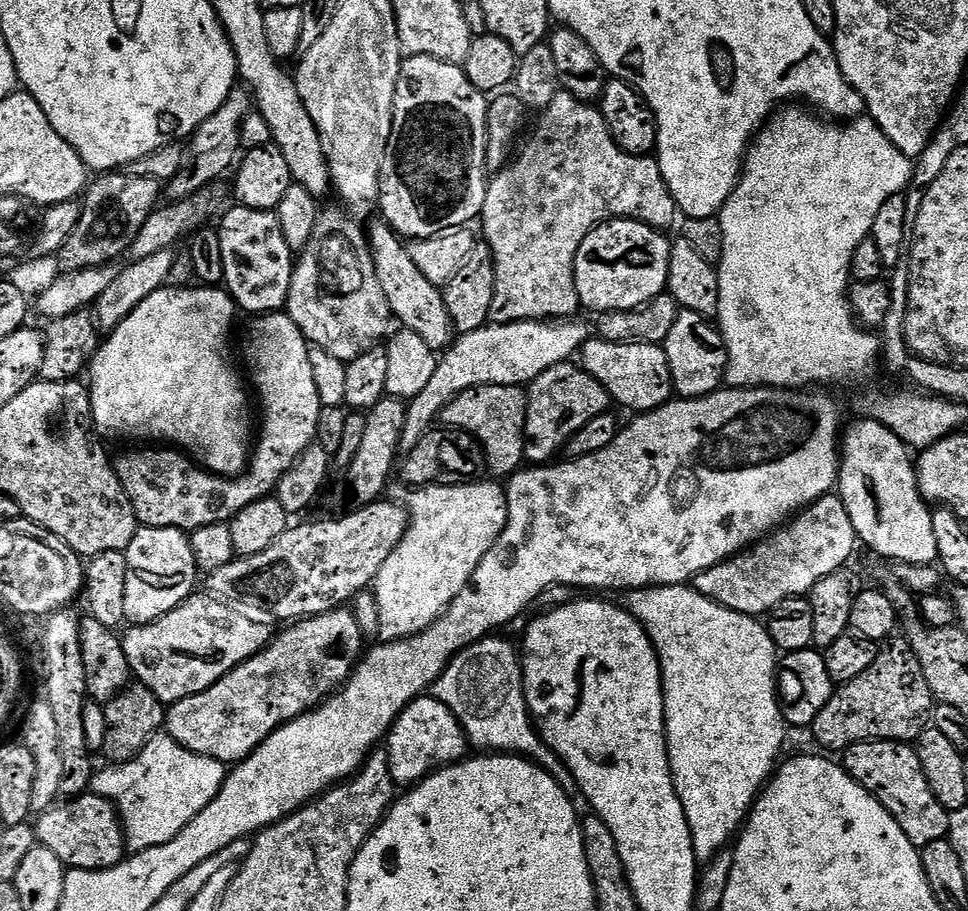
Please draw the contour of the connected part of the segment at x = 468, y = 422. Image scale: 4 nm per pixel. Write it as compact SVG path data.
M483 384L466 390L454 402L444 407L442 420L449 429L469 432L484 448L484 457L488 460L487 471L496 476L507 478L521 471L524 458L524 423L528 393L520 386L498 386Z

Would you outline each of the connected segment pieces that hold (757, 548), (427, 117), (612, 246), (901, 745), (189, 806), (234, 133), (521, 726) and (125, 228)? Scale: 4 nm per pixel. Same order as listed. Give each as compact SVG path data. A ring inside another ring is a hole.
M829 494L797 512L775 532L769 532L737 556L710 566L710 570L702 570L694 587L698 594L730 610L760 618L790 598L807 597L816 582L847 565L855 548L858 537L849 512L839 495Z
M408 56L401 63L396 87L396 105L392 111L392 137L388 143L388 157L384 159L384 175L380 178L380 199L378 209L383 223L387 224L397 236L405 241L425 240L431 236L440 236L454 228L471 225L479 217L482 206L486 202L486 190L490 179L488 167L488 106L490 100L485 93L479 92L458 64L448 64L445 60L436 60L433 56Z
M607 220L605 224L600 224L586 238L582 238L582 246L578 246L578 254L574 258L574 282L578 290L578 298L585 309L589 308L593 314L601 312L613 312L614 310L630 310L631 308L641 308L643 304L648 304L655 296L661 295L668 286L668 271L670 270L670 254L672 253L672 240L669 239L661 229L651 228L648 224L643 224L640 220Z
M867 740L844 749L842 766L875 800L882 802L917 850L947 837L950 813L934 798L926 774L922 774L922 762L918 762L918 754L911 743Z
M157 734L149 738L140 753L133 760L105 766L93 775L90 791L95 796L109 800L116 807L120 823L124 826L124 843L129 853L150 850L150 846L162 846L170 842L178 834L182 834L182 826L193 820L220 792L224 784L226 766L220 760L209 756L199 756L184 747L167 734Z
M236 86L226 98L226 102L222 102L216 115L197 126L187 141L182 170L178 170L174 174L174 178L167 181L166 196L169 201L190 199L205 191L209 186L212 186L208 184L214 183L228 167L231 169L237 163L238 153L242 148L240 126L248 114L253 111L253 108L254 101L247 87ZM236 151L238 151L237 156Z
M493 634L463 648L448 663L447 670L436 679L430 689L431 695L443 702L452 711L454 718L458 718L473 749L487 750L492 754L527 756L539 768L549 772L568 796L579 797L580 788L576 779L536 731L524 693L524 665L518 655L517 645L515 648L510 641L500 638Z
M120 170L97 175L83 193L78 226L74 226L74 234L66 238L66 246L62 246L58 254L59 271L61 273L76 272L90 267L102 267L104 264L115 265L125 255L131 243L138 238L138 232L142 230L142 226L146 225L146 220L150 218L152 212L156 211L161 203L160 196L162 200L162 184L154 178L125 176Z

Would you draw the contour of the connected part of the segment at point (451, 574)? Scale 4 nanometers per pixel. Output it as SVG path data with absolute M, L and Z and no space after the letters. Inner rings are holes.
M473 482L470 484L426 484L423 488L412 488L409 491L408 500L406 499L408 529L402 538L402 542L398 542L394 554L390 554L390 558L386 558L386 562L382 562L382 570L378 570L374 581L374 589L376 588L376 616L380 619L379 639L381 641L403 640L405 636L416 636L422 630L430 627L448 609L450 602L454 602L454 598L458 594L462 594L462 590L470 582L474 570L478 570L478 562L482 562L482 558L486 558L486 550L490 550L490 546L494 546L494 542L498 542L498 538L508 521L508 498L505 489L501 485L499 488L496 484L480 483L484 482Z

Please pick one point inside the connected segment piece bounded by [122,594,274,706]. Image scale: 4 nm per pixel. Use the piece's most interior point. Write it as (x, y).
(185, 652)

